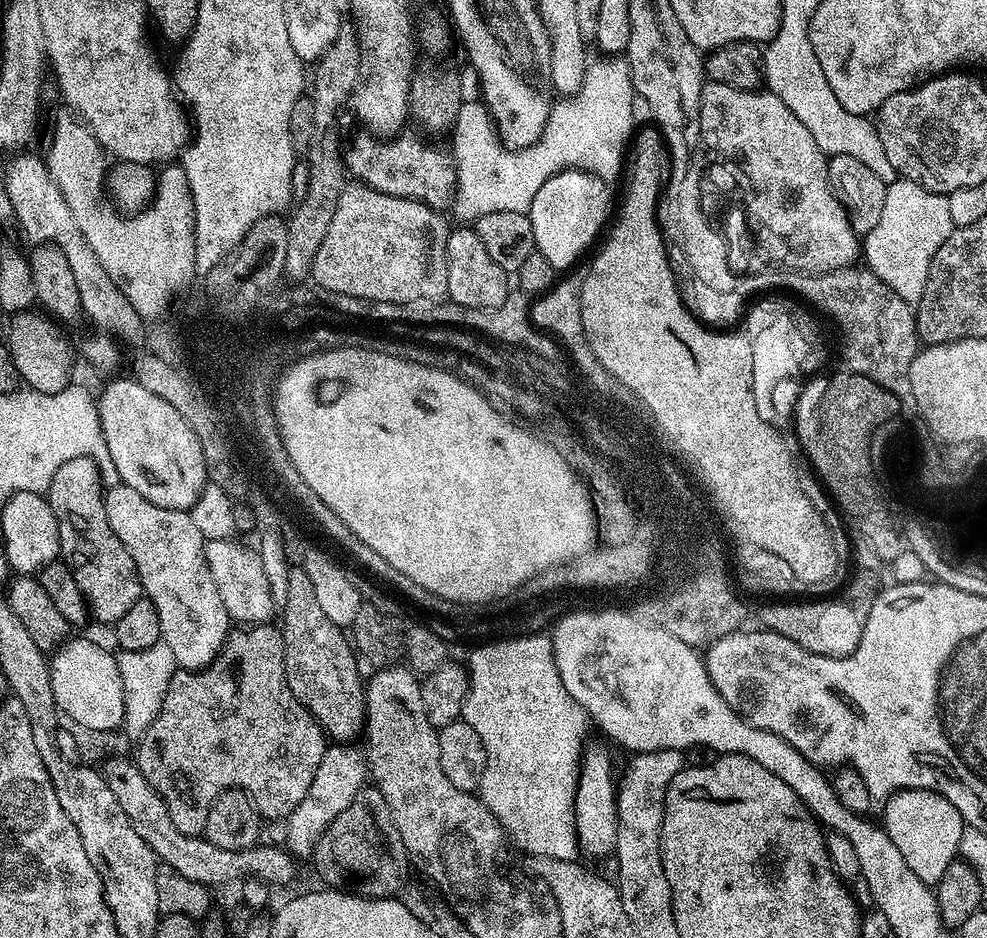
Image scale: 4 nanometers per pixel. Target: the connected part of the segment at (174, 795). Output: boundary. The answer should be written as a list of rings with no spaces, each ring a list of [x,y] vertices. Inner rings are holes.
[[[271,623],[241,627],[236,630],[240,632],[233,631],[224,641],[220,655],[208,667],[175,672],[172,675],[170,686],[166,690],[166,698],[162,702],[162,710],[158,714],[158,718],[144,731],[144,735],[139,737],[140,749],[137,750],[136,756],[134,755],[134,762],[140,767],[140,773],[146,778],[146,782],[150,782],[150,786],[154,786],[156,793],[164,799],[170,810],[170,818],[174,822],[174,826],[178,826],[178,830],[184,836],[198,836],[203,833],[216,797],[222,792],[227,792],[230,788],[239,788],[253,797],[256,810],[265,821],[287,821],[288,816],[306,798],[306,794],[310,790],[310,782],[314,782],[314,774],[318,774],[318,762],[322,762],[322,754],[326,747],[326,733],[317,724],[316,717],[290,690],[284,669],[284,637],[279,627],[272,627]]]

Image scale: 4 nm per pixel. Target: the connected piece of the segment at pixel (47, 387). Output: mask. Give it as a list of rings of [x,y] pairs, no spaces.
[[[36,310],[21,312],[15,317],[16,322],[12,326],[12,333],[6,337],[6,343],[12,357],[14,358],[14,366],[18,366],[18,374],[21,381],[31,391],[41,392],[42,394],[58,394],[62,390],[66,390],[73,383],[72,380],[72,344],[64,337],[64,332],[55,324],[47,315],[41,314]]]

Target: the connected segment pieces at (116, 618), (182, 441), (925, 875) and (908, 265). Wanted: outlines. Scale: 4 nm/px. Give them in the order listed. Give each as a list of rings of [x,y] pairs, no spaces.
[[[83,456],[77,460],[71,460],[58,474],[54,476],[54,482],[50,489],[50,499],[52,508],[56,511],[56,521],[60,527],[60,555],[63,563],[67,565],[72,573],[72,577],[82,590],[84,599],[90,605],[90,612],[104,624],[116,626],[124,615],[136,602],[144,596],[144,588],[140,584],[140,575],[136,569],[134,558],[130,558],[130,550],[114,534],[110,522],[106,516],[106,506],[104,505],[106,488],[100,477],[100,467]]]
[[[109,379],[105,383],[109,384],[105,386],[104,393],[99,393],[98,407],[102,432],[110,450],[110,458],[120,475],[120,483],[138,490],[138,494],[142,494],[146,502],[154,502],[154,506],[191,510],[202,495],[205,485],[209,483],[202,446],[195,437],[194,431],[169,402],[164,402],[155,392],[151,393],[145,387],[139,386],[137,380],[116,379]]]
[[[903,788],[883,801],[884,820],[882,827],[890,834],[890,842],[898,846],[902,858],[906,858],[906,866],[922,878],[930,886],[934,886],[946,874],[946,866],[957,860],[960,854],[960,843],[965,830],[962,814],[946,802],[937,792],[925,788]]]
[[[898,178],[886,187],[886,202],[882,202],[878,226],[863,237],[863,263],[878,274],[878,278],[898,294],[898,298],[914,306],[922,298],[922,290],[926,290],[930,262],[953,227],[947,195],[926,190],[913,180]]]

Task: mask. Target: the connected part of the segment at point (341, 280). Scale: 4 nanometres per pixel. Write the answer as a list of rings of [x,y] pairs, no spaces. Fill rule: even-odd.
[[[359,182],[349,183],[340,192],[330,230],[318,246],[311,279],[321,284],[323,291],[336,291],[357,298],[381,302],[404,303],[414,298],[443,300],[448,295],[446,286],[446,238],[450,224],[443,220],[437,209],[410,198],[398,198],[367,188]]]

